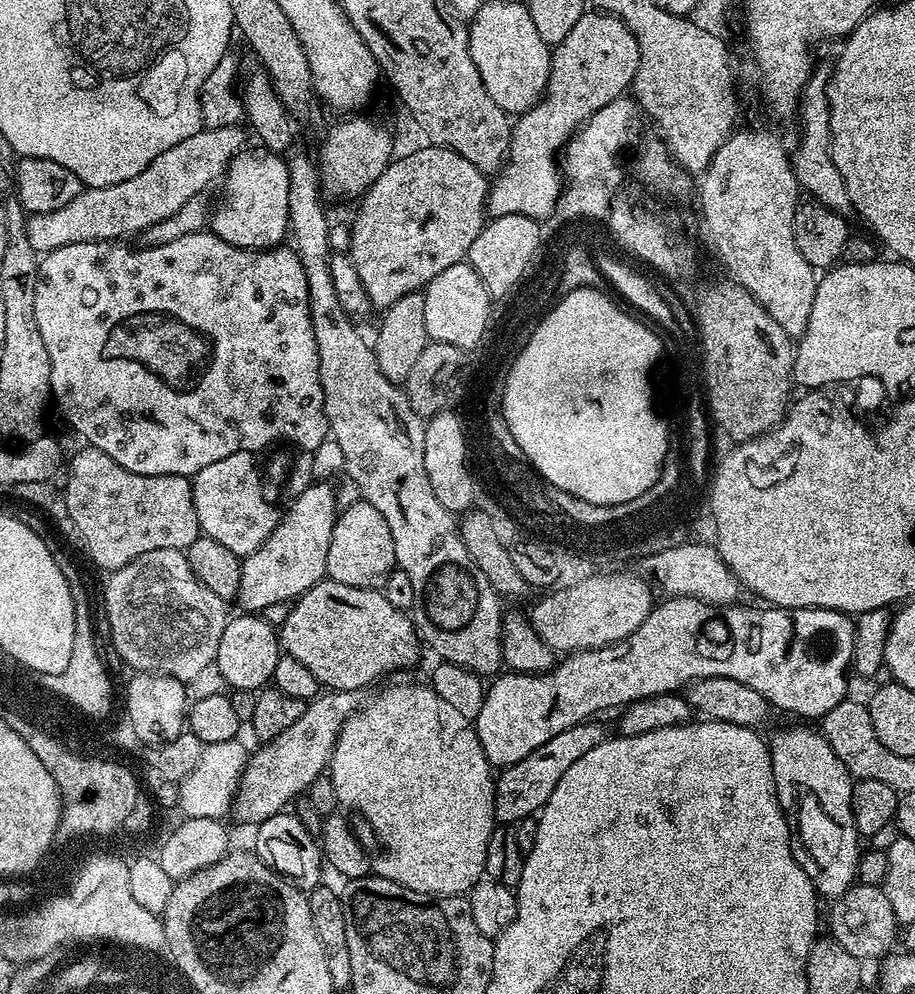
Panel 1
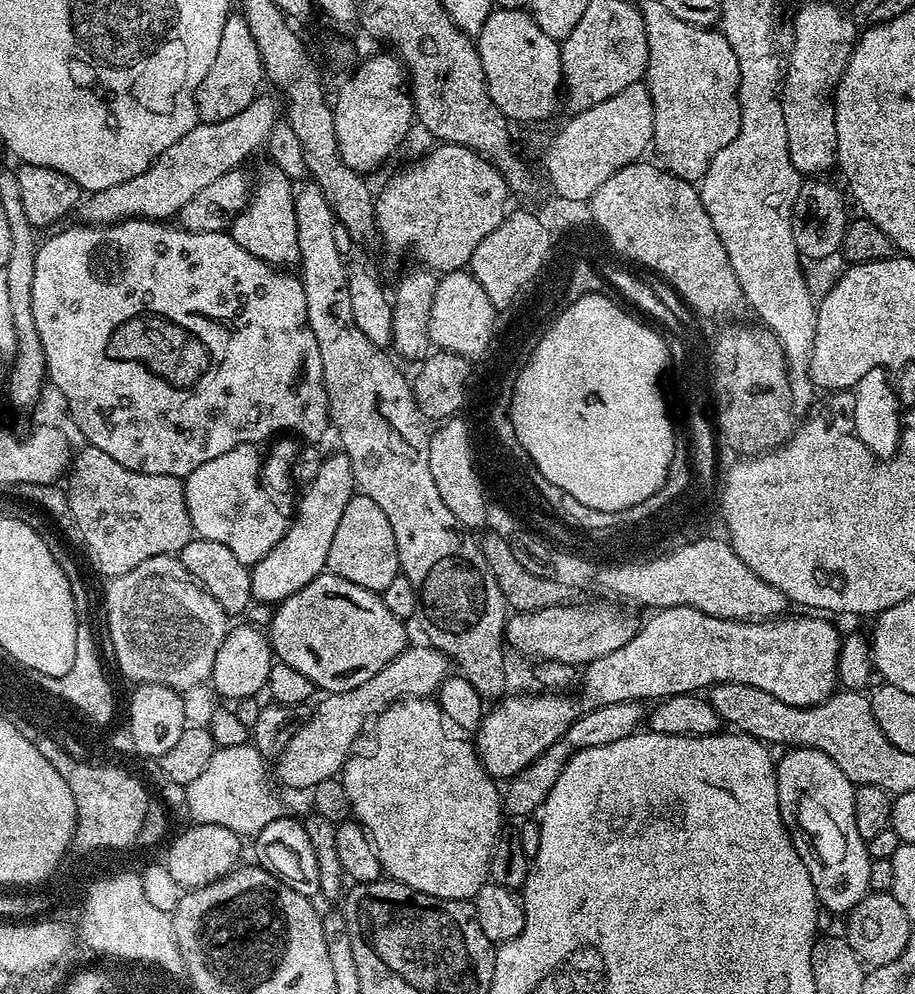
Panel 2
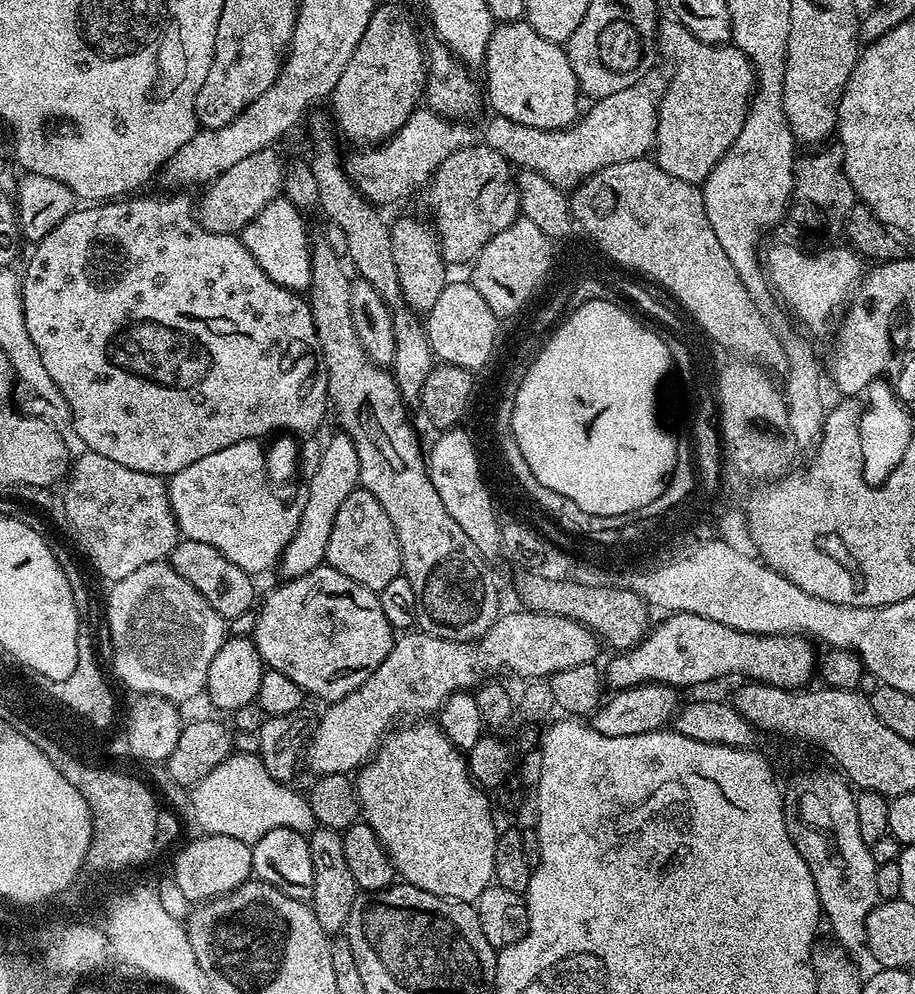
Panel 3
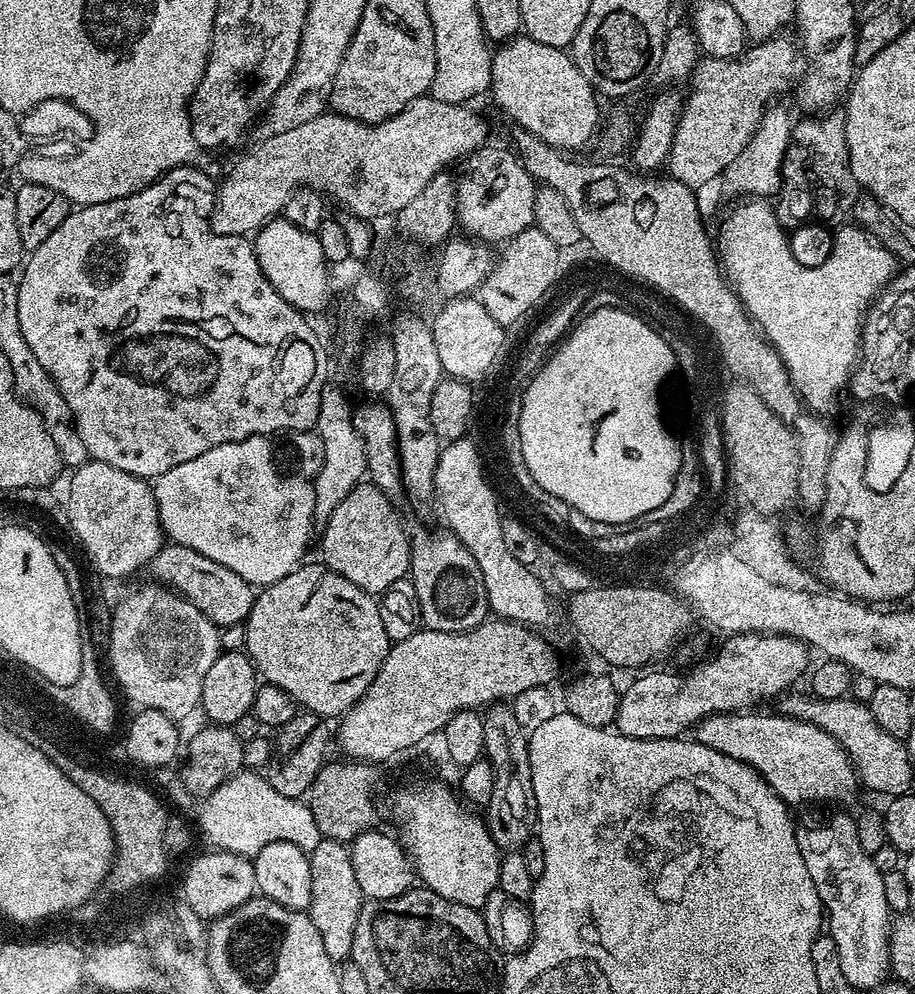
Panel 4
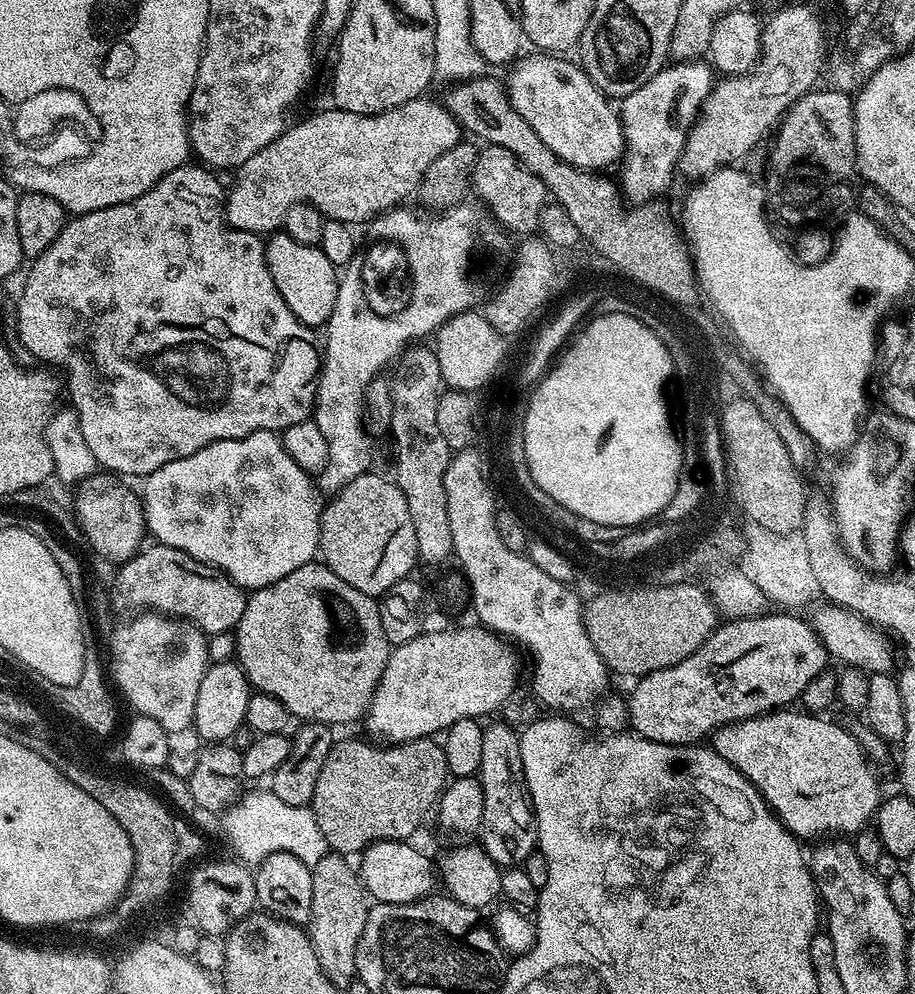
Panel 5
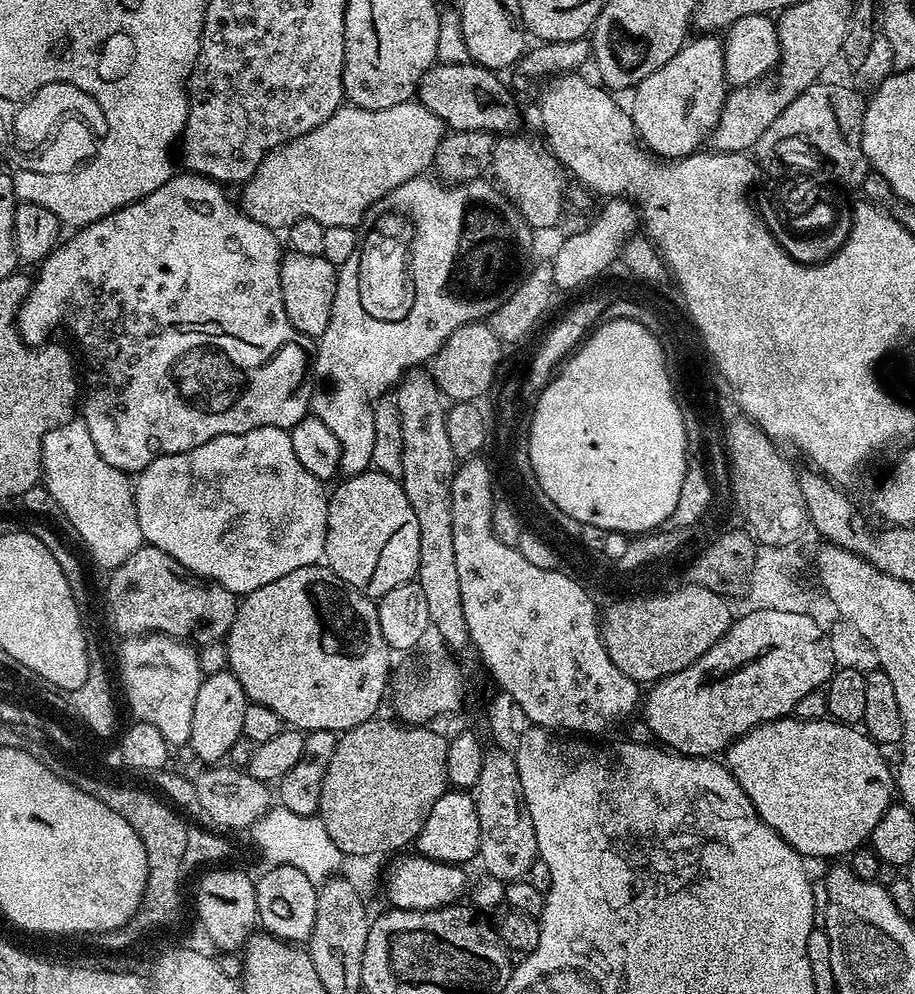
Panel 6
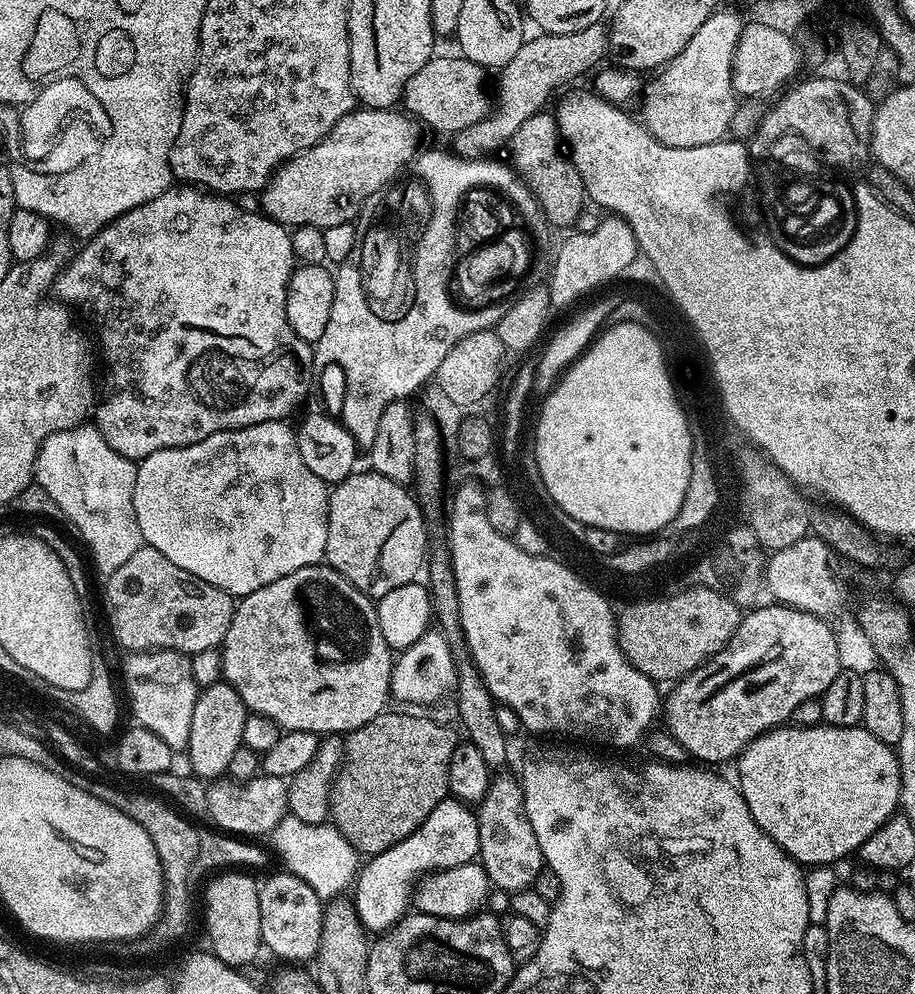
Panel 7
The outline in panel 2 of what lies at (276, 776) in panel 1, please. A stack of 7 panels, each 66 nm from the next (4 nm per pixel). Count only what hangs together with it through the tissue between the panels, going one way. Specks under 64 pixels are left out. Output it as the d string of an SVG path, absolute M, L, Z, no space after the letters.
M423 647L405 648L398 658L394 658L394 662L382 666L382 670L378 670L370 682L362 682L362 686L354 686L354 690L327 693L323 697L324 701L311 709L308 719L294 734L294 738L290 738L283 754L278 757L276 772L274 768L275 779L277 776L288 788L311 790L318 782L339 777L369 721L396 700L409 696L431 697L448 679L450 661L437 648Z

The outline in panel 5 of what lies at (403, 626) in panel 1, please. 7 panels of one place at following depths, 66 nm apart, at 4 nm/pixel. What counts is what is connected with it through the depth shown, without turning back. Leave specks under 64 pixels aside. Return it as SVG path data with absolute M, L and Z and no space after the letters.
M322 562L298 566L298 570L294 570L294 574L286 574L286 578L278 578L278 582L274 582L270 586L255 589L249 595L246 610L242 610L242 618L236 624L234 631L236 634L235 659L238 661L240 669L246 674L249 685L255 691L265 692L278 698L278 702L282 702L282 706L286 706L288 713L297 721L315 722L329 726L352 724L356 719L357 723L367 713L368 703L372 701L372 691L375 690L382 678L382 670L386 666L390 651L388 639L382 630L379 603L373 597L362 594L362 590L354 590L354 586L342 582L342 578L338 578L338 574L331 572Z

